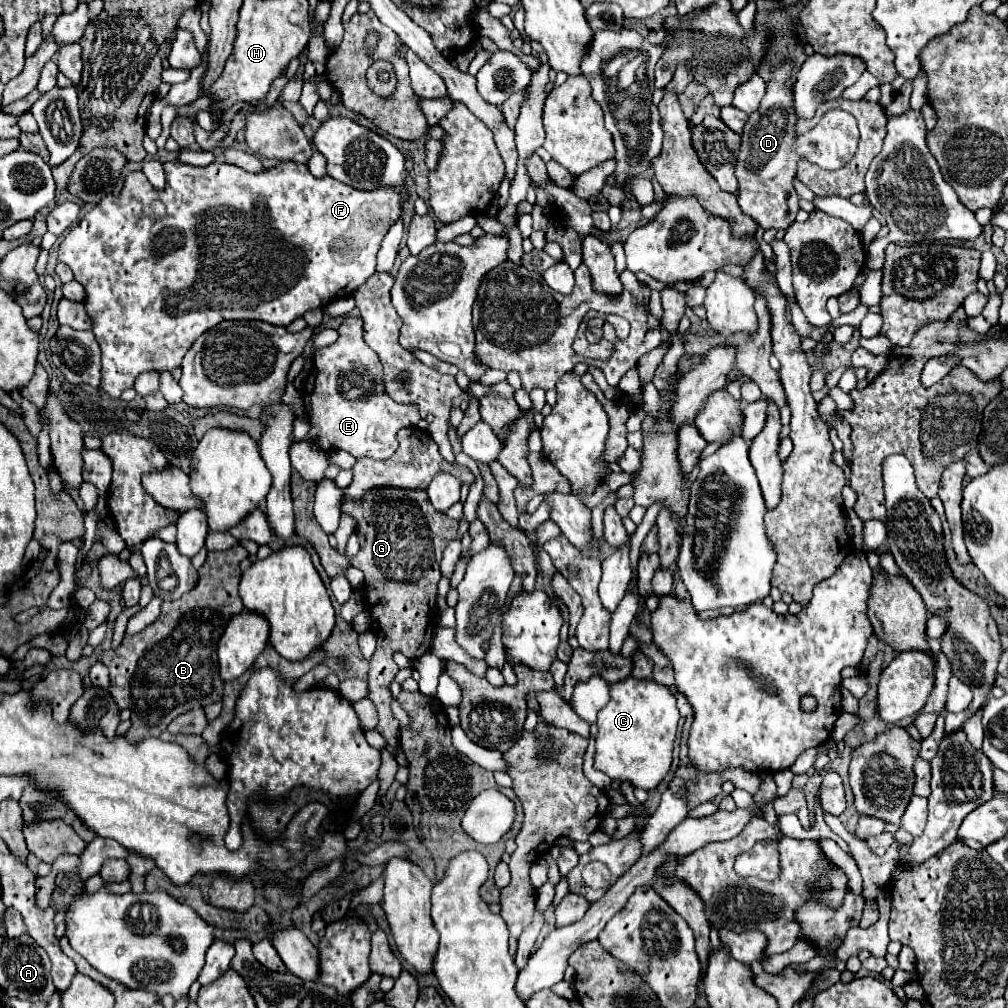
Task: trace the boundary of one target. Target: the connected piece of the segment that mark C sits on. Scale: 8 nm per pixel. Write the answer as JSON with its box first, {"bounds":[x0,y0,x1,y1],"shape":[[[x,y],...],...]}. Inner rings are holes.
{"bounds":[594,679,678,791],"shape":[[[622,679],[610,687],[610,703],[598,711],[594,767],[612,779],[630,781],[646,791],[654,789],[668,773],[678,725],[676,697],[654,679]]]}

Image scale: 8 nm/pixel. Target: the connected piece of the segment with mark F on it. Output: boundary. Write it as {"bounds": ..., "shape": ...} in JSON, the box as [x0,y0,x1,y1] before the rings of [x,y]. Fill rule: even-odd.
{"bounds":[58,161,408,399],"shape":[[[180,161],[164,163],[166,171],[166,187],[162,191],[156,191],[142,171],[128,173],[124,179],[124,187],[118,195],[106,195],[98,205],[94,205],[80,221],[78,225],[64,237],[58,249],[58,261],[66,263],[74,279],[84,285],[86,299],[84,307],[92,321],[92,333],[96,335],[100,349],[102,349],[102,383],[100,389],[108,393],[112,399],[120,399],[120,395],[134,387],[134,381],[144,371],[174,371],[182,365],[182,359],[186,351],[192,347],[192,343],[212,329],[214,325],[226,321],[226,319],[260,319],[272,325],[288,325],[294,319],[302,317],[306,311],[326,307],[328,303],[352,295],[366,279],[376,271],[376,255],[380,251],[382,239],[388,233],[388,229],[400,219],[404,211],[404,203],[408,201],[406,187],[384,187],[374,191],[360,191],[354,187],[348,187],[344,183],[338,183],[332,177],[316,179],[306,165],[302,163],[278,163],[278,167],[272,167],[262,173],[248,173],[244,169],[238,169],[236,165],[228,165],[222,161],[214,161],[206,167],[192,167],[184,165]]]}

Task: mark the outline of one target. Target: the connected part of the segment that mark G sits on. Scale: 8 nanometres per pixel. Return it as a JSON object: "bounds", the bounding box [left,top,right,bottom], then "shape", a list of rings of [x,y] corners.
{"bounds":[344,489,458,749],"shape":[[[378,489],[376,493],[372,491],[372,493],[368,493],[366,497],[364,497],[364,501],[362,503],[346,503],[344,505],[344,511],[346,513],[350,513],[354,519],[356,519],[356,523],[358,523],[358,527],[356,527],[356,535],[358,535],[358,539],[360,539],[360,551],[358,551],[358,555],[354,557],[354,559],[350,559],[350,563],[354,565],[354,567],[358,567],[362,573],[364,573],[364,583],[366,583],[366,603],[370,603],[366,609],[368,609],[368,613],[370,613],[370,617],[372,617],[372,631],[376,633],[376,637],[378,637],[378,647],[376,647],[376,651],[374,651],[374,655],[370,657],[370,675],[368,675],[368,697],[372,699],[372,703],[374,703],[374,707],[376,707],[376,711],[378,711],[378,731],[384,735],[384,739],[388,741],[388,747],[390,749],[396,749],[398,747],[398,737],[400,737],[400,725],[396,725],[396,721],[394,721],[394,715],[392,715],[392,709],[390,709],[390,705],[386,705],[386,703],[380,703],[378,701],[378,691],[376,691],[376,679],[378,679],[378,665],[380,665],[380,659],[390,659],[390,663],[394,665],[394,661],[392,661],[392,653],[394,651],[402,651],[408,659],[420,659],[424,653],[428,653],[430,651],[430,641],[432,641],[432,635],[434,635],[434,629],[438,627],[438,607],[436,607],[436,587],[438,587],[438,581],[440,581],[440,561],[442,561],[442,553],[444,553],[444,549],[448,547],[448,543],[450,541],[454,541],[454,539],[458,539],[458,521],[454,521],[454,519],[450,519],[450,517],[446,517],[444,513],[440,513],[440,511],[434,511],[434,507],[432,507],[432,503],[430,503],[430,499],[428,499],[428,493],[426,491],[404,491],[404,489]]]}

